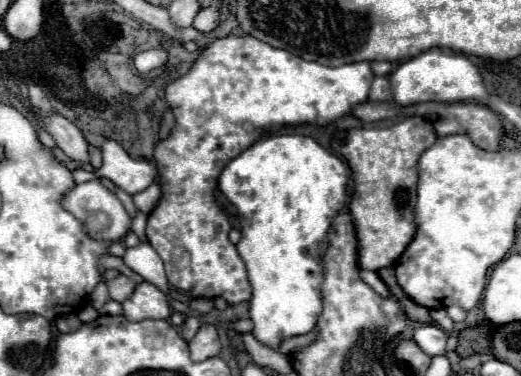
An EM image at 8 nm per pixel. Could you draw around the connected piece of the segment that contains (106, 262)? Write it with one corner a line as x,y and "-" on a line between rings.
103,255
101,259
99,259
99,273
105,273
105,269
119,269
123,275
127,275
127,277
131,277
135,283
139,283
139,281
143,281
143,277
141,275
137,275
135,271
131,271
125,263
123,263
123,259
121,257
113,257
113,255

